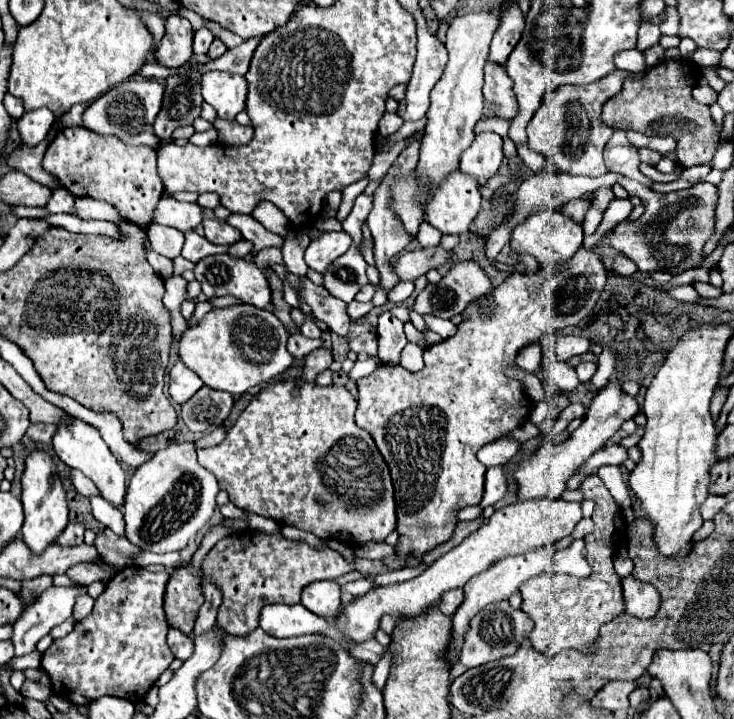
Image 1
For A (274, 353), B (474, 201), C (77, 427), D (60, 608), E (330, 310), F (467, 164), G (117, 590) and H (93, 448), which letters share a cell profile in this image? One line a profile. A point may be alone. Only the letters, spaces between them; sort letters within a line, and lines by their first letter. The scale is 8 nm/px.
A
B
C H
D
E
F
G

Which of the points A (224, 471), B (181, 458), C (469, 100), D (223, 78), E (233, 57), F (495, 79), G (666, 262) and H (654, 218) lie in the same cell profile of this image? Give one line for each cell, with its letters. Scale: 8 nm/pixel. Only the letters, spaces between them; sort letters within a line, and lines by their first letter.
A
B
C
D
E
F
G H

